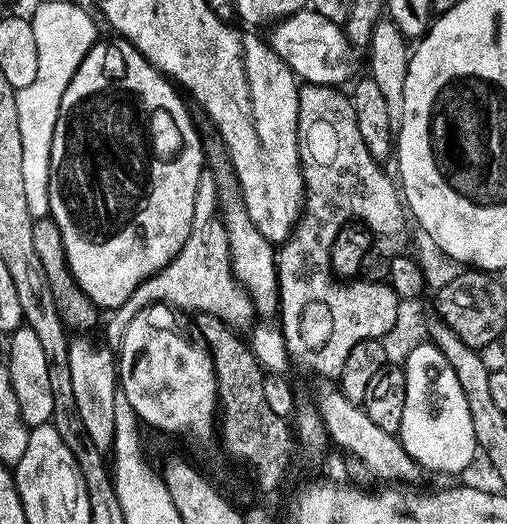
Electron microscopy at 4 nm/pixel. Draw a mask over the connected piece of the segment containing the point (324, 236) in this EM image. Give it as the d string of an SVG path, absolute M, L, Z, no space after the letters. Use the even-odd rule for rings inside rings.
M317 86L312 89L313 93L309 93L309 90L302 91L301 102L299 106L299 146L301 147L301 168L305 171L305 210L300 224L297 225L293 235L290 237L288 243L282 245L282 248L278 251L278 263L277 273L278 280L280 282L280 302L281 310L279 313L279 328L282 336L285 340L285 348L288 350L290 361L292 365L296 366L309 373L315 374L321 378L327 378L338 381L342 372L349 360L351 352L361 342L369 340L384 340L385 336L397 324L399 318L399 310L402 304L402 298L398 296L395 289L393 289L388 283L384 284L372 284L371 281L365 280L366 278L357 278L352 281L351 286L343 286L337 282L334 274L332 273L333 267L335 267L335 261L333 259L333 250L335 242L338 240L339 234L344 230L346 224L350 222L360 222L369 228L370 233L374 237L380 238L380 236L397 236L405 228L405 216L407 220L407 208L403 203L402 193L399 191L398 185L384 172L382 165L375 158L371 158L371 150L367 150L367 142L363 142L363 134L359 134L359 118L355 118L355 110L353 109L353 101L348 95L345 96L333 86ZM312 124L317 124L317 133L312 136L313 128Z

